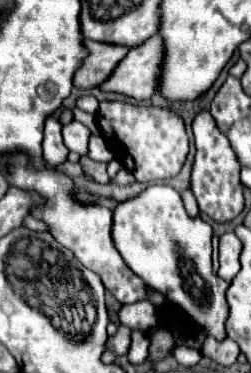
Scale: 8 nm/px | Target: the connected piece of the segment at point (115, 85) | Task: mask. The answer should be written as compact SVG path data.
M159 34L151 36L141 46L131 48L127 58L119 62L119 68L115 68L101 88L135 100L149 100L157 92L163 70L163 52L163 38Z

